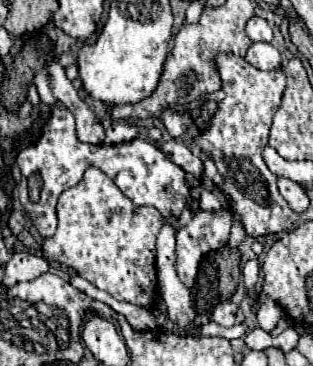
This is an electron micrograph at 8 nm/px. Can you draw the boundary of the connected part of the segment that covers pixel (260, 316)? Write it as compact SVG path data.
M262 298L260 310L258 310L258 314L256 314L256 320L258 320L260 328L262 328L264 332L272 332L272 330L276 328L276 324L278 324L280 318L282 318L280 306L278 306L272 298Z

